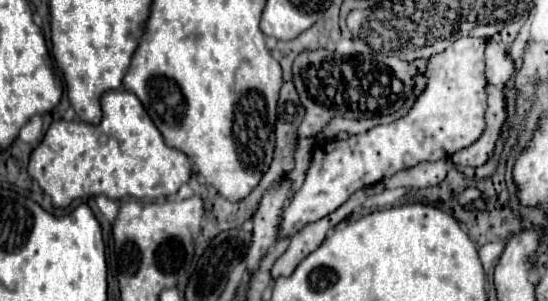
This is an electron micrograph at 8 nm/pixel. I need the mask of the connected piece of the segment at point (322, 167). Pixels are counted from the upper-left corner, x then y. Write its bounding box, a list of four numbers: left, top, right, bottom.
[281,37,485,235]

